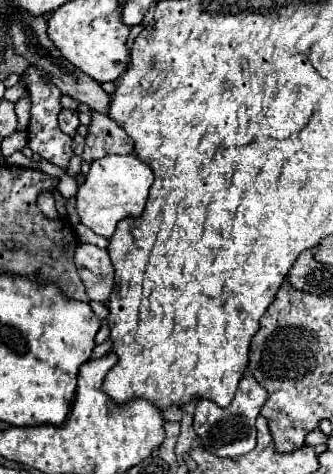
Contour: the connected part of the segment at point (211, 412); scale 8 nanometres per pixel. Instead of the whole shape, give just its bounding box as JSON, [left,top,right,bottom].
[194,374,266,458]

